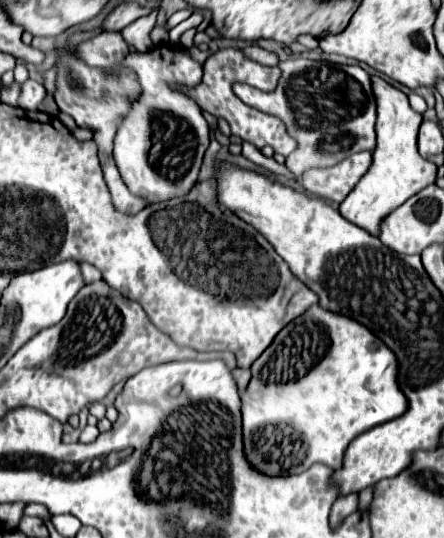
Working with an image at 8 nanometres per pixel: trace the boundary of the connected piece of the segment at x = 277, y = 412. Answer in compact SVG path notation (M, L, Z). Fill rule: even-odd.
M320 305L310 307L304 315L294 319L292 323L282 329L282 335L272 341L270 349L276 349L274 357L280 357L280 345L298 345L300 349L312 349L310 343L322 345L322 351L326 351L324 359L318 359L318 363L302 375L302 379L286 381L286 383L274 383L264 381L262 365L252 365L252 379L244 393L240 393L242 399L242 431L256 431L264 425L290 425L296 433L300 433L302 441L306 443L306 459L294 469L294 465L286 465L282 461L276 463L276 469L270 469L270 477L286 477L294 473L306 471L314 461L324 463L332 469L342 469L344 451L356 439L358 435L366 433L368 429L392 421L400 417L408 401L404 393L398 387L396 371L398 363L394 353L376 337L370 335L370 331L356 323L354 319L330 313L322 309ZM298 333L300 341L296 343L284 335Z

